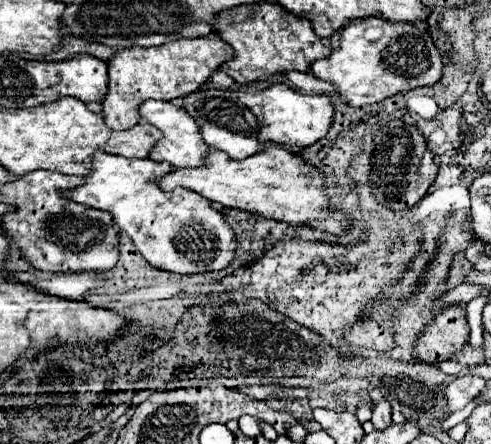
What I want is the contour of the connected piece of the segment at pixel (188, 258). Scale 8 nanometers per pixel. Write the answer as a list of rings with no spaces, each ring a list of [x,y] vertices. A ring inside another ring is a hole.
[[[94,152],[92,156],[92,168],[84,176],[84,184],[72,188],[72,190],[62,190],[62,196],[68,200],[74,200],[78,204],[86,204],[90,208],[106,210],[112,214],[114,226],[118,226],[120,232],[128,234],[138,248],[138,252],[154,266],[160,270],[170,270],[178,274],[194,274],[194,272],[208,272],[208,270],[222,270],[228,266],[230,260],[234,260],[234,232],[232,228],[226,226],[222,212],[212,208],[210,202],[192,190],[186,188],[174,188],[172,192],[160,190],[152,178],[170,172],[170,164],[160,164],[148,158],[122,158],[106,152]]]

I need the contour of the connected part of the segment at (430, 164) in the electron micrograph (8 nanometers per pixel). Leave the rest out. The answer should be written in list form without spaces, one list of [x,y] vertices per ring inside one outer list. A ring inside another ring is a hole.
[[[392,118],[372,134],[372,142],[374,164],[370,172],[370,192],[374,198],[394,212],[416,206],[428,194],[428,188],[438,174],[436,156],[426,146],[422,132],[416,126],[406,124],[402,118]]]

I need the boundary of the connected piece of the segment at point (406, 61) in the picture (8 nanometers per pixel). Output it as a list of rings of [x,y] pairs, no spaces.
[[[376,16],[352,20],[330,36],[330,48],[330,56],[312,62],[310,70],[316,78],[334,84],[342,100],[354,108],[418,86],[430,86],[442,76],[438,48],[428,32],[410,22],[388,22]]]

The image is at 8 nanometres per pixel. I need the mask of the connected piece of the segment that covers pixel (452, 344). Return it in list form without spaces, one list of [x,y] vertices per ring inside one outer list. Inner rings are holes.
[[[454,302],[442,308],[442,312],[422,328],[414,342],[412,358],[424,364],[452,360],[456,352],[468,342],[468,336],[470,328],[466,320],[466,304]]]

